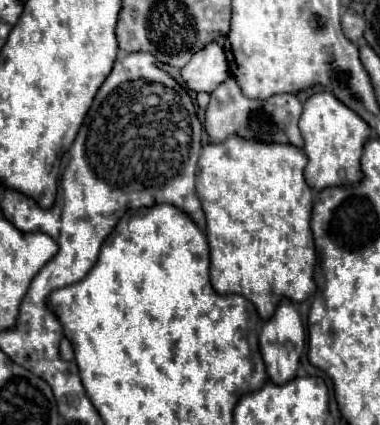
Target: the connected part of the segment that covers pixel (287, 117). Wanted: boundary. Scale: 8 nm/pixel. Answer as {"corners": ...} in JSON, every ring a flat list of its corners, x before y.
{"corners":[[230,76,212,94,206,108,206,132,210,144,222,144,232,134,246,140,258,140,264,144,292,144,302,148,302,136,298,130,298,120,302,116,302,102,294,94,274,94,266,100,246,98,236,80]]}

